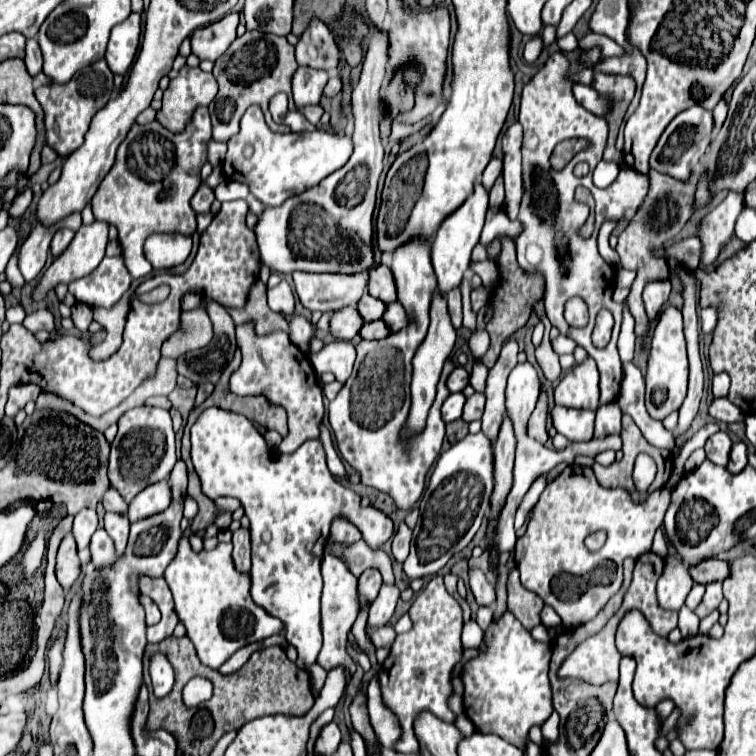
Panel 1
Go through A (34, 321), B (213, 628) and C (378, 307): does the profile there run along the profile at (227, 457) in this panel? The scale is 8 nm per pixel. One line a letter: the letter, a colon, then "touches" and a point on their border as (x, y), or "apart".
A: apart
B: touches (263, 606)
C: apart

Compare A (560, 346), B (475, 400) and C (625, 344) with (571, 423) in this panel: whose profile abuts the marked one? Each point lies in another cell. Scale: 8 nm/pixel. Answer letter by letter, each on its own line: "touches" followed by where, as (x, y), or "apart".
A: apart
B: apart
C: apart

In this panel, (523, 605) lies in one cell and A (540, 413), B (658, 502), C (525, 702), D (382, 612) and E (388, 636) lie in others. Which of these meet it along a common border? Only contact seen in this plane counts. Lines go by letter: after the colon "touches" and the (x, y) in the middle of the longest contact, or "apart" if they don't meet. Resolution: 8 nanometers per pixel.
A: apart
B: touches (528, 588)
C: touches (518, 620)
D: apart
E: apart

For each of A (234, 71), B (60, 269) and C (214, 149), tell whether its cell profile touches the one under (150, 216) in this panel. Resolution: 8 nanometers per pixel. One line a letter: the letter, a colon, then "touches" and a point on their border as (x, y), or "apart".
A: touches (210, 121)
B: touches (102, 221)
C: touches (207, 149)

